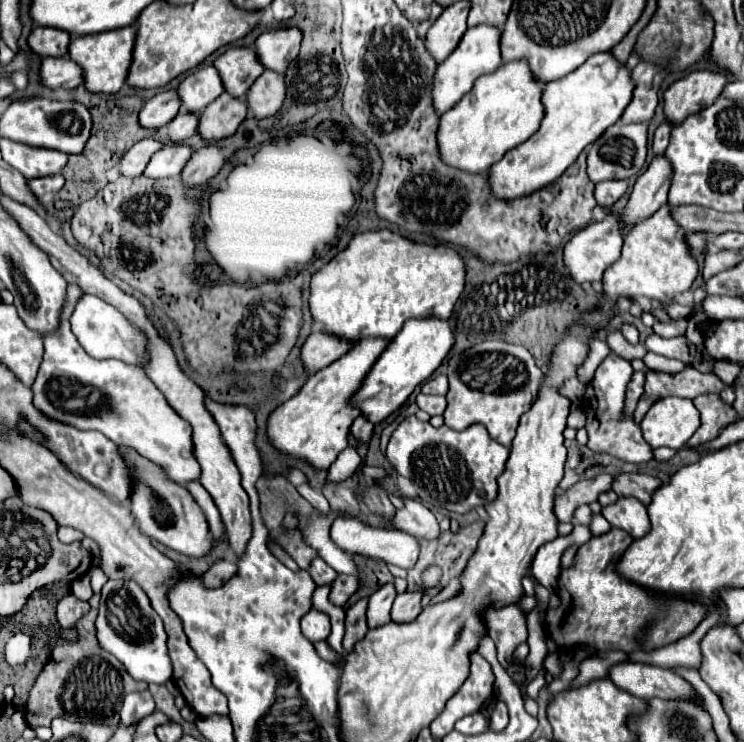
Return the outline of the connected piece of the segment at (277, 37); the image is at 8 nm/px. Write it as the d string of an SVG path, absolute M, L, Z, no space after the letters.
M276 28L258 36L254 48L264 68L286 72L288 64L298 56L302 32L298 28Z

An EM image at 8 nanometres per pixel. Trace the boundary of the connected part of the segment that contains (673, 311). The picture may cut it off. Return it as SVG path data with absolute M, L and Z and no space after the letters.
M673 303L667 307L664 306L663 308L673 320L687 320L692 311L690 306L682 306L677 303Z

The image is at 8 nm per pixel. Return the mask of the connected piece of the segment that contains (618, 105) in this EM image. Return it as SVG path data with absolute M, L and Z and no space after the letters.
M610 50L592 54L580 68L570 72L564 78L544 84L542 102L546 116L536 134L526 142L508 150L500 162L490 168L490 186L498 198L520 198L528 196L556 178L578 158L578 154L598 140L606 128L616 124L624 108L632 100L634 80L632 70L624 62L618 62Z

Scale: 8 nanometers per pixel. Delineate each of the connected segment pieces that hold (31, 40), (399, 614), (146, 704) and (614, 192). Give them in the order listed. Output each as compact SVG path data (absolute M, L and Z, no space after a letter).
M38 26L28 36L28 44L30 44L32 52L36 52L40 56L68 56L70 34L66 30Z
M422 590L398 596L394 606L392 606L392 620L394 622L410 622L420 614L420 600L422 600Z
M144 690L142 694L128 694L124 698L124 706L122 706L122 712L120 712L120 716L122 716L120 724L122 726L136 724L152 712L154 712L154 700L152 700L152 694L148 690Z
M606 180L606 182L598 182L596 184L596 190L594 190L594 196L596 196L596 202L600 206L606 206L610 208L618 198L622 198L628 190L628 182L626 180Z

